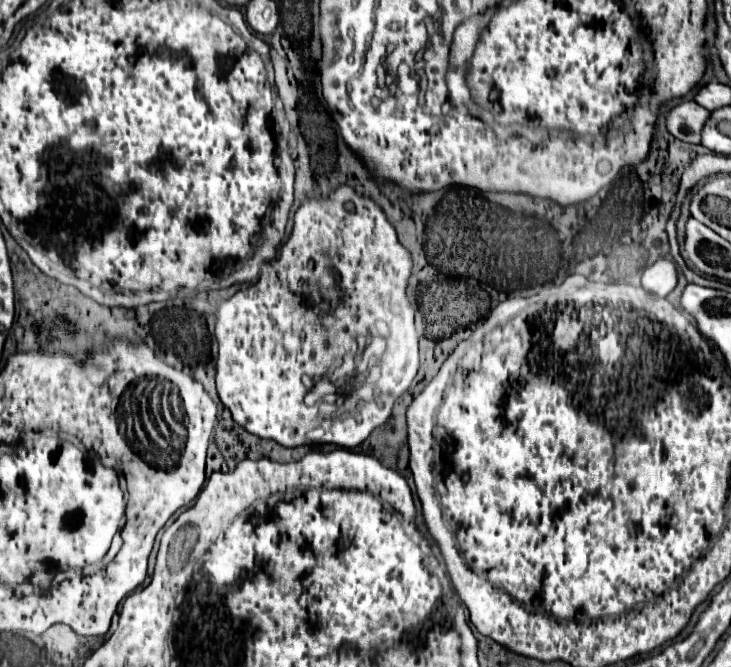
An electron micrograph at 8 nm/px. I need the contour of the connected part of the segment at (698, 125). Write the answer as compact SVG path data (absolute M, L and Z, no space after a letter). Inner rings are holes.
M682 102L672 108L666 116L666 126L672 136L682 142L700 144L700 134L704 124L708 122L710 112L696 102Z

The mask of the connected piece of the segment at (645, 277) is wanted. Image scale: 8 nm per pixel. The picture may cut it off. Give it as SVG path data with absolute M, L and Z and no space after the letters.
M660 258L652 266L648 266L642 274L642 286L644 290L656 294L656 296L668 296L678 282L678 268L674 260Z

